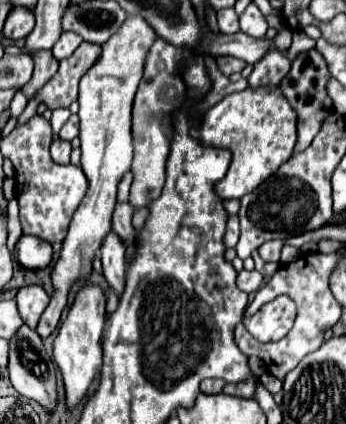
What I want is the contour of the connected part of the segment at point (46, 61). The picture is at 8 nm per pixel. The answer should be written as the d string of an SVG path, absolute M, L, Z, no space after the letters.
M38 51L38 55L32 55L34 59L34 75L26 87L22 87L22 93L26 99L32 99L58 71L58 61L52 57L50 51Z

